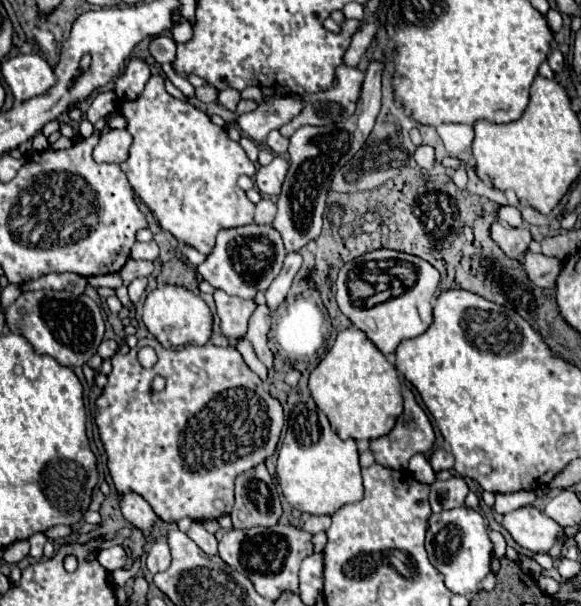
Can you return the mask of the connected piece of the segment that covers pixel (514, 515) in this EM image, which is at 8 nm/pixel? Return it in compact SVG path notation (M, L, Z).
M530 505L506 513L502 525L520 547L532 553L548 553L550 547L564 535L562 527L556 525L556 521Z

